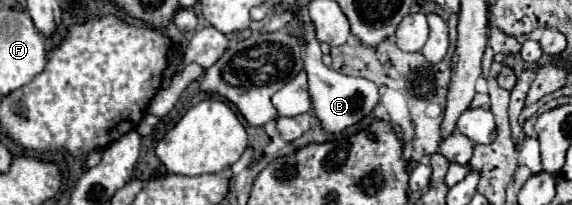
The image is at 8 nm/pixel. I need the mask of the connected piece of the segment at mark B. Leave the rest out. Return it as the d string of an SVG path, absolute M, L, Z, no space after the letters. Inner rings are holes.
M306 22L306 48L304 50L306 50L304 70L308 72L308 92L312 100L312 114L318 118L324 132L340 134L346 128L358 124L368 114L372 114L374 106L380 100L378 86L366 78L344 76L338 70L324 66L318 40L314 38L314 26L310 26L310 22Z

